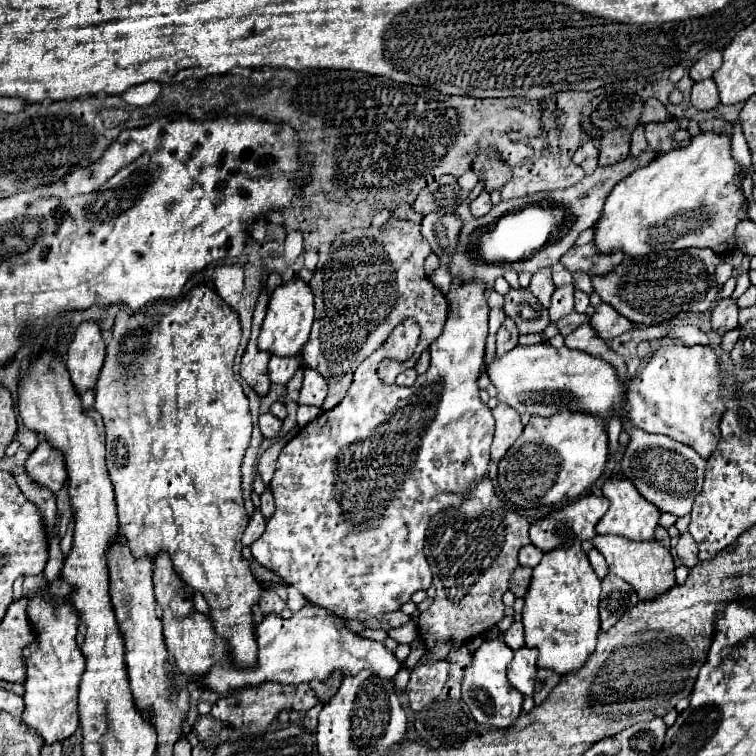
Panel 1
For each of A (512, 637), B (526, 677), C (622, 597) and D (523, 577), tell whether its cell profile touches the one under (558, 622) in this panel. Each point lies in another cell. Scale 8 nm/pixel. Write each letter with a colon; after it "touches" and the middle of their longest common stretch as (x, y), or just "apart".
A: touches (523, 631)
B: touches (537, 654)
C: touches (598, 605)
D: touches (529, 583)

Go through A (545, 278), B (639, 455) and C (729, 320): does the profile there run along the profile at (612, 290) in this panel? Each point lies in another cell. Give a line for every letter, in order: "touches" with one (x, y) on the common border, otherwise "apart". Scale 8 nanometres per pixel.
A: apart
B: apart
C: touches (715, 304)

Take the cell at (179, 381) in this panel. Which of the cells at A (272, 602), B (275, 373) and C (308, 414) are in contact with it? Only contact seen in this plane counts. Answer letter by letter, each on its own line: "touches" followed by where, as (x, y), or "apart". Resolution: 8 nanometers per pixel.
A: touches (260, 597)
B: apart
C: apart

